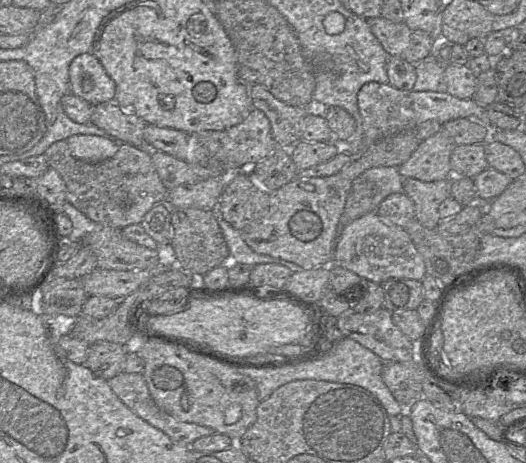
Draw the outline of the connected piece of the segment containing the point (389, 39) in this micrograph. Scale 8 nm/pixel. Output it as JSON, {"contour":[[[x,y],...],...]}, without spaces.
{"contour":[[[382,16],[365,20],[389,56],[399,57],[408,48],[412,31],[404,21],[393,23]]]}

